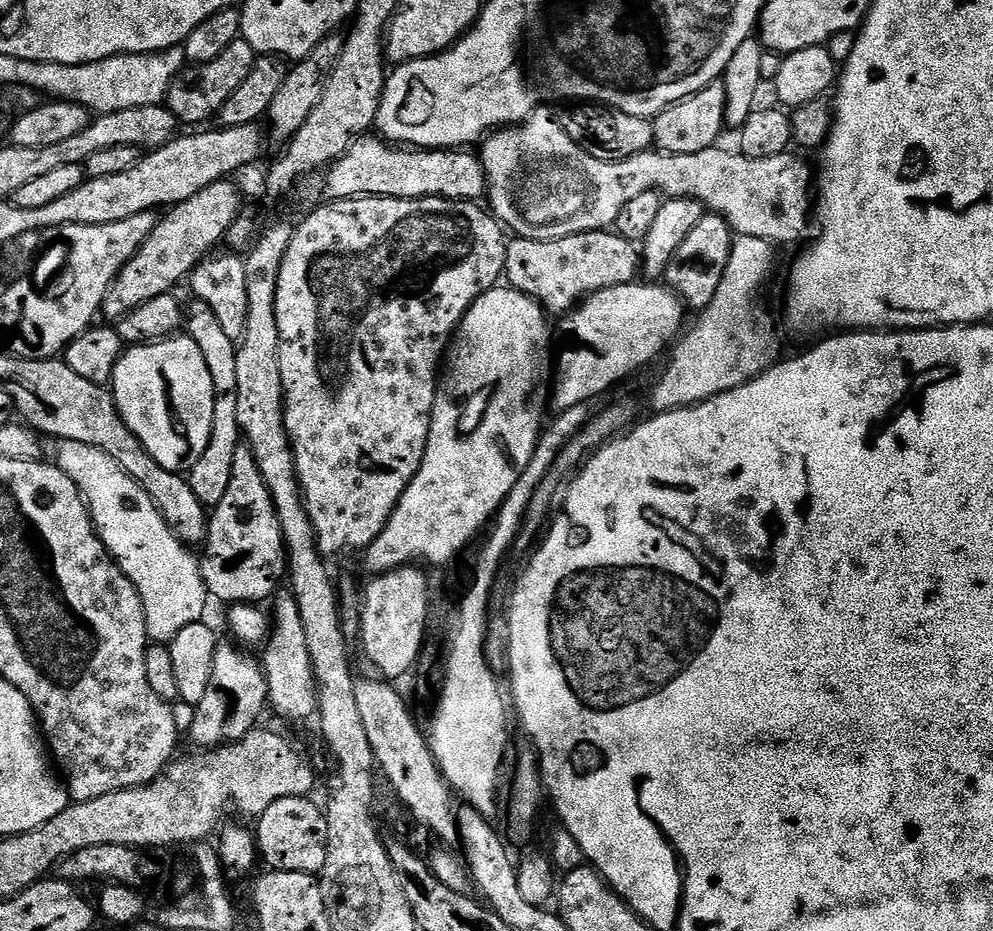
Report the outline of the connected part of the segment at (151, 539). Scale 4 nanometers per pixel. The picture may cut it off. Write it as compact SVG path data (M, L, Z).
M65 440L59 445L60 453L54 457L55 463L78 486L78 490L84 495L84 501L88 503L88 510L92 513L92 524L96 527L96 535L106 546L106 550L116 561L116 565L134 582L134 590L142 598L142 606L146 614L146 626L148 627L149 641L157 644L168 644L182 630L182 626L199 624L205 619L204 607L210 604L208 590L204 586L204 579L200 573L200 562L191 547L185 546L181 540L166 526L158 506L150 498L146 490L110 454L98 450L89 444Z

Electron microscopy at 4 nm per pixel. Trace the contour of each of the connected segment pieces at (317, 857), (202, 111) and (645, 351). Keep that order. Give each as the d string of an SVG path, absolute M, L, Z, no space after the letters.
M307 796L278 798L254 824L258 856L273 872L318 874L326 866L326 812Z
M241 38L226 46L226 50L222 50L222 54L214 58L214 62L185 67L170 86L166 101L167 108L174 113L181 125L207 125L209 123L207 120L211 116L213 119L219 113L222 102L226 102L226 98L230 98L230 94L234 94L234 90L238 90L238 86L242 86L246 78L250 78L250 70L257 59L257 52Z
M640 283L598 290L593 296L584 297L563 321L564 349L560 352L550 388L553 409L563 410L592 401L594 396L622 383L651 360L660 355L661 359L669 345L681 335L685 327L684 303L663 283Z

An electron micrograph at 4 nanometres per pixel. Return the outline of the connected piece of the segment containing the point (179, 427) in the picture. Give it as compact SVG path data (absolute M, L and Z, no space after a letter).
M187 334L129 347L120 357L118 366L114 366L110 391L118 406L118 414L122 414L126 426L130 426L158 466L184 474L194 462L198 462L198 458L202 458L202 450L206 450L214 426L216 391L214 378L210 378L210 369L206 367L206 358L202 358L202 350L198 350L198 345Z

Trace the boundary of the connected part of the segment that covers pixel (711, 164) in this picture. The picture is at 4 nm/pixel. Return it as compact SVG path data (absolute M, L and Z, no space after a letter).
M544 106L537 107L521 123L493 131L478 148L480 162L488 179L487 207L509 233L519 238L553 240L611 229L618 214L622 214L622 206L638 198L638 194L647 192L658 192L661 197L674 200L698 200L709 213L721 216L736 236L762 238L773 246L794 244L804 239L807 241L813 235L814 168L802 157L795 156L800 155L795 151L774 154L774 158L750 158L735 151L727 152L721 146L713 146L698 150L698 154L649 150L634 154L634 158L605 162L602 158L586 154L584 147L575 144L559 119L551 116L546 109Z

